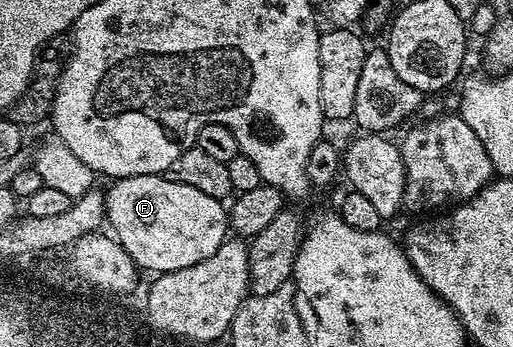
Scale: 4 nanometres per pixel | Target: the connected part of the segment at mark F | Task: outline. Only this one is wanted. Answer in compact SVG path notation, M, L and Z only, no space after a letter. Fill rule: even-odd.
M146 174L116 178L108 186L111 187L106 187L105 190L106 221L109 226L111 222L110 233L125 248L140 271L155 270L156 275L161 275L201 264L201 260L209 260L209 256L213 256L217 248L228 241L229 214L224 203L213 196L205 196L205 192L197 192L197 188L189 188L189 184L174 182L170 176L163 174Z

